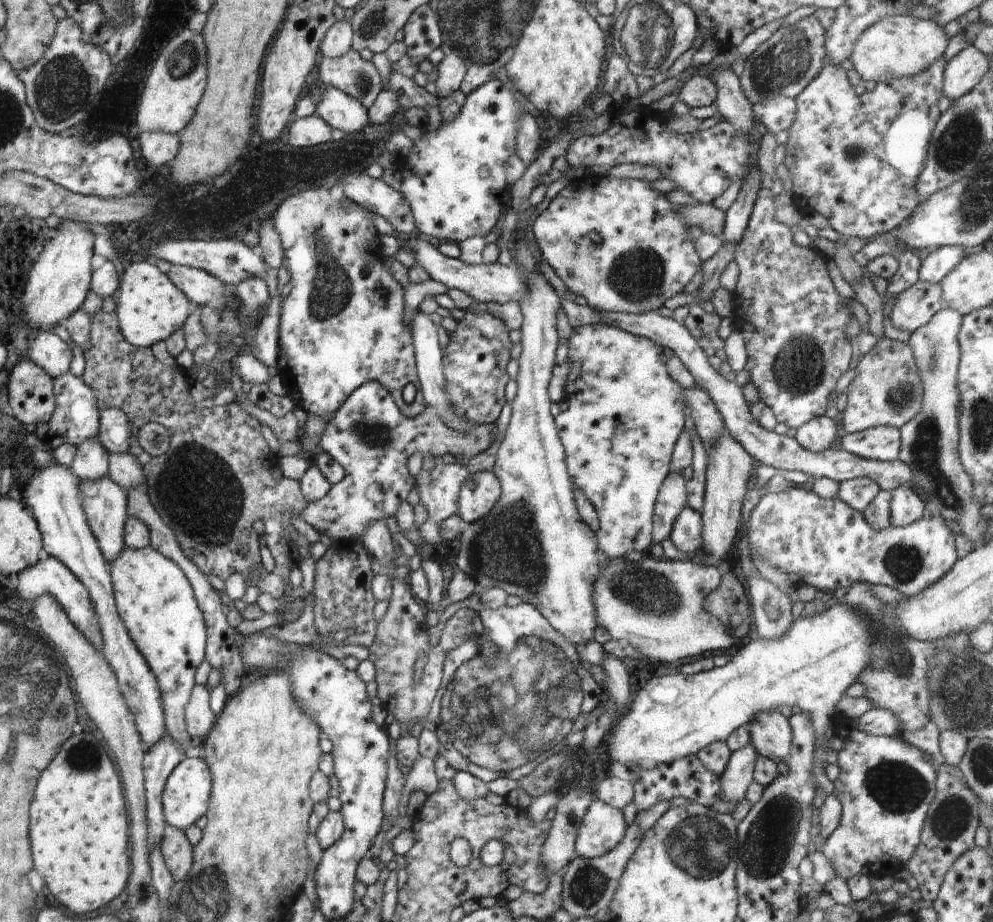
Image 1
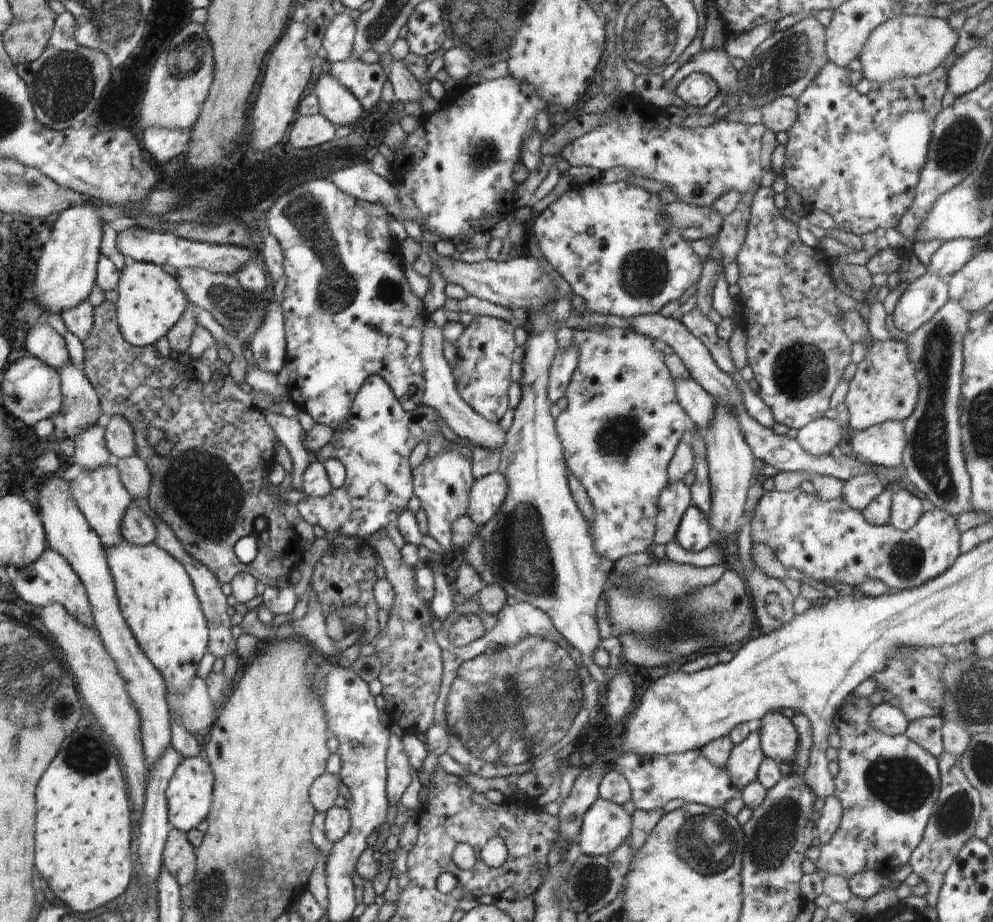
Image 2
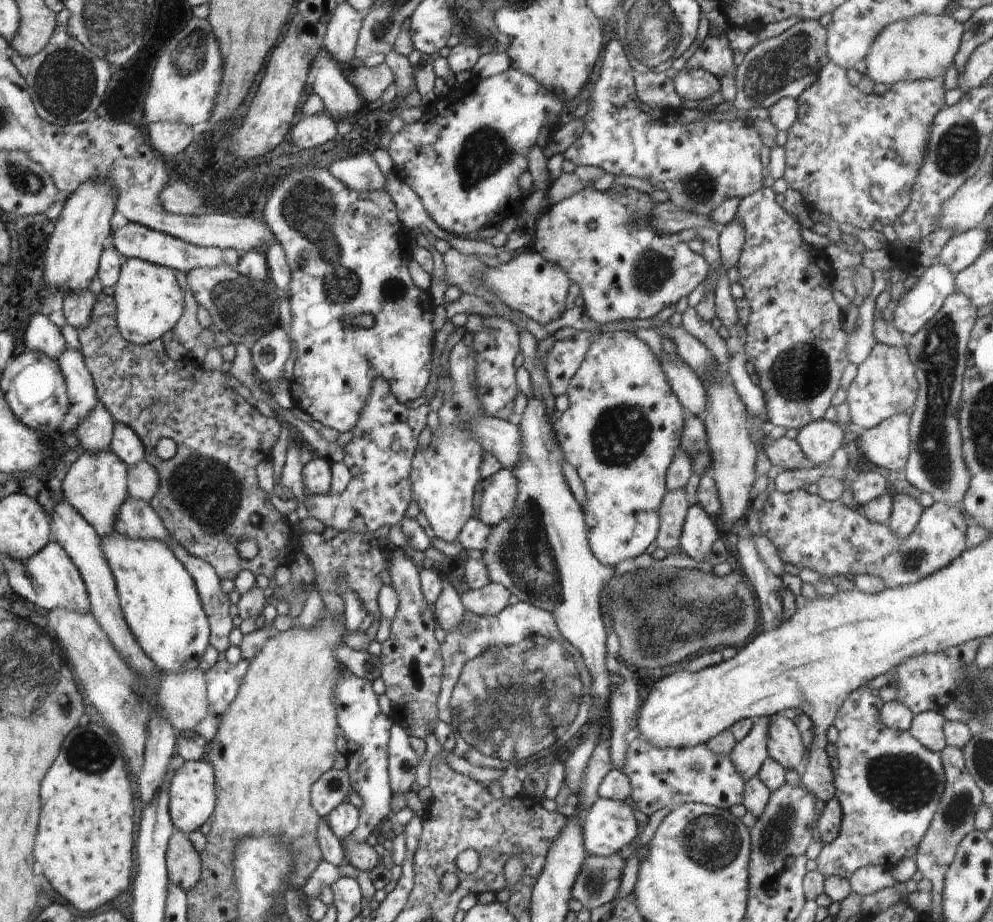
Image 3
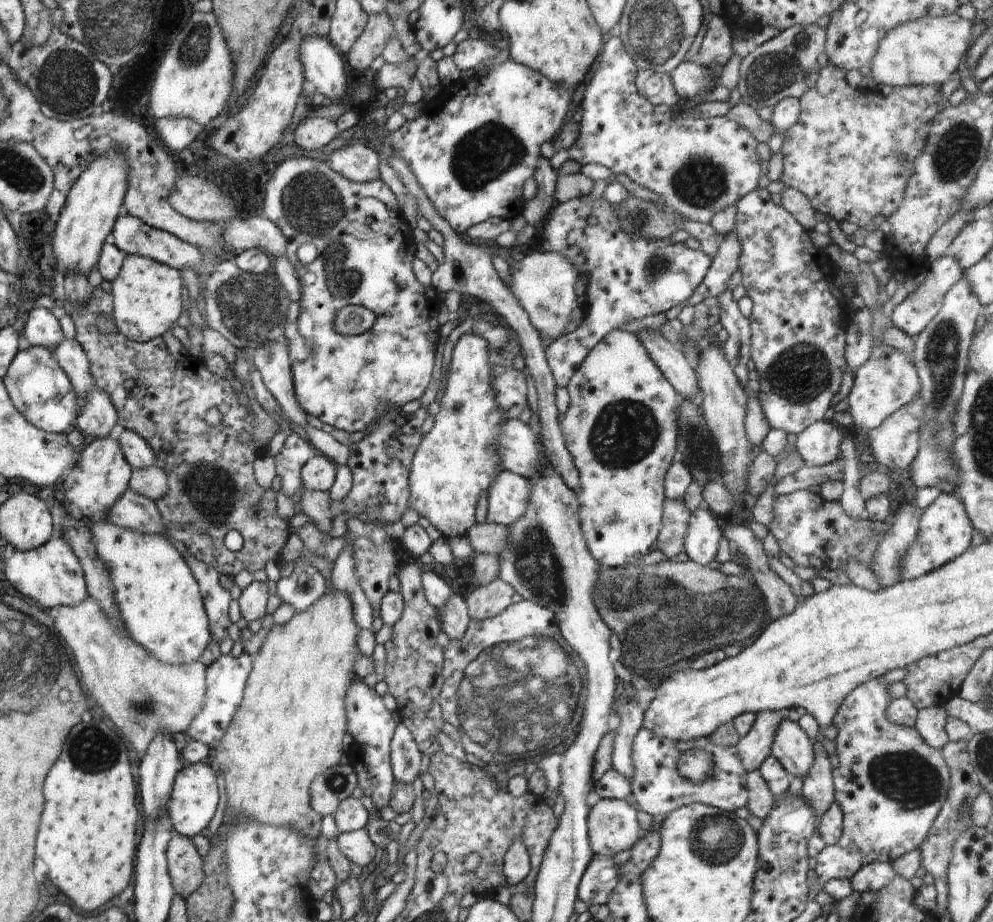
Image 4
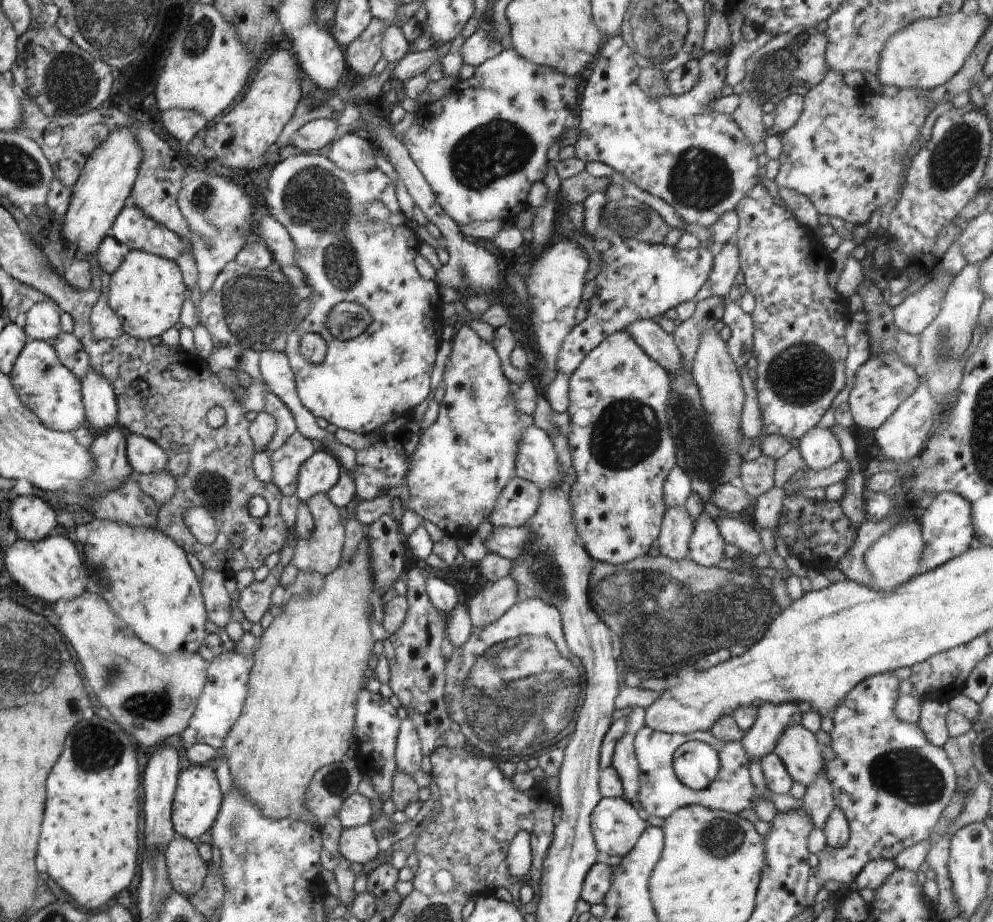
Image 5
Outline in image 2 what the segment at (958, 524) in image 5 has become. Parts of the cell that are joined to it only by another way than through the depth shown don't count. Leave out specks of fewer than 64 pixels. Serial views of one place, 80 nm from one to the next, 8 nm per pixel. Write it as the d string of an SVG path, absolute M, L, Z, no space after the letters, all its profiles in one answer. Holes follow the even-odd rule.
M796 487L788 492L764 491L751 522L753 542L767 544L784 568L796 568L806 577L824 585L844 584L858 588L865 579L883 582L894 592L913 589L935 579L955 563L960 554L960 535L956 519L947 512L935 508L922 513L911 529L898 530L894 526L871 525L864 515L850 508L844 499L822 500L816 493L805 493Z

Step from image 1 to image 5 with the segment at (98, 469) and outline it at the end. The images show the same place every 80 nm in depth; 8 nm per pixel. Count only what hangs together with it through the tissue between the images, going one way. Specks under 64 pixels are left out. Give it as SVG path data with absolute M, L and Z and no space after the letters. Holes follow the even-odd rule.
M92 368L83 378L83 395L87 408L86 426L93 433L98 434L117 426L118 407L114 389Z

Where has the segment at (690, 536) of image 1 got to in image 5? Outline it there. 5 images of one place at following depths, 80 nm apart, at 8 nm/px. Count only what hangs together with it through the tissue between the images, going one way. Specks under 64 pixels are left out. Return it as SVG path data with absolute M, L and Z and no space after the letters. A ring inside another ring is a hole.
M708 508L694 521L694 532L690 538L689 557L704 567L716 567L724 560L725 541L715 524L714 513Z

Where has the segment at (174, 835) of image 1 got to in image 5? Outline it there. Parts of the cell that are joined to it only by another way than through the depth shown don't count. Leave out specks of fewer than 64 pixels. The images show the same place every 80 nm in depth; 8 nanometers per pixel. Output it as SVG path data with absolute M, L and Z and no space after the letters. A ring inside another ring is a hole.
M177 834L163 850L163 856L174 891L190 898L203 888L209 866L200 858L196 841Z

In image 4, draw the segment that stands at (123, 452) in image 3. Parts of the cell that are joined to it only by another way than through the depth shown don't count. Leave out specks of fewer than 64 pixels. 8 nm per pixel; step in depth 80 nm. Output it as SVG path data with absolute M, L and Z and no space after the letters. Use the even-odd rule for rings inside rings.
M124 430L118 438L120 448L124 452L124 459L132 470L140 470L140 468L148 468L156 464L156 454L150 448L150 444L132 430Z

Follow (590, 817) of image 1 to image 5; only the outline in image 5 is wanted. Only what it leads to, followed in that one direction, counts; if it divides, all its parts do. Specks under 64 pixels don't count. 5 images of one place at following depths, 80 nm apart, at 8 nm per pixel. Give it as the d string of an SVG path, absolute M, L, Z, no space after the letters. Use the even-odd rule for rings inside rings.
M602 797L591 820L600 857L628 855L647 828L645 816L637 805L624 797Z

